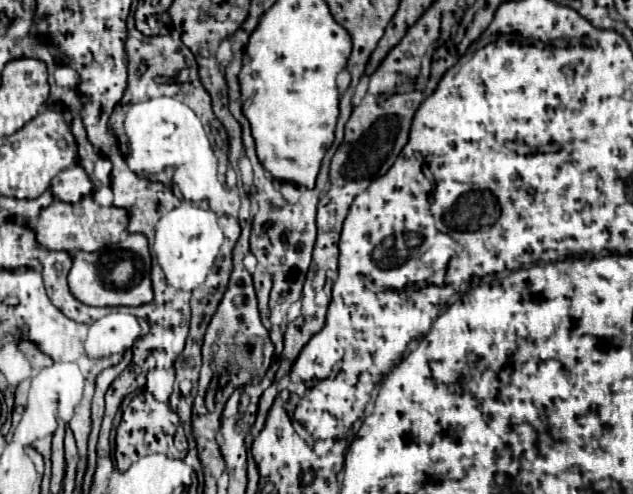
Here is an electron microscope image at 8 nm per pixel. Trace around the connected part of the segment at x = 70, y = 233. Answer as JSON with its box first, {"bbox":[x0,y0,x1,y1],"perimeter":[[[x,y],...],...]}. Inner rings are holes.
{"bbox":[35,196,129,254],"perimeter":[[[91,196],[83,198],[77,204],[65,204],[65,202],[53,202],[51,206],[47,206],[45,210],[41,210],[37,224],[35,224],[35,240],[39,248],[45,250],[65,250],[69,254],[73,252],[97,252],[105,246],[117,244],[125,230],[127,230],[127,222],[129,222],[129,214],[123,208],[103,208],[99,204],[93,202]]]}

